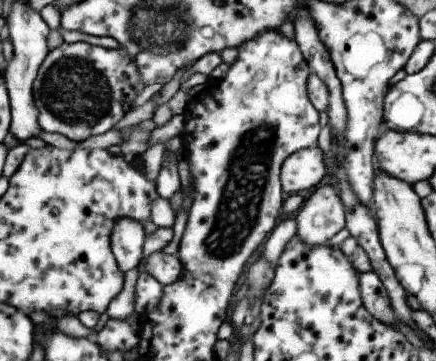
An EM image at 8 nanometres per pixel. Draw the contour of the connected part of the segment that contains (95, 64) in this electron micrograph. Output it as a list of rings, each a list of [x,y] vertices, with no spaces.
[[[83,41],[63,42],[53,47],[45,55],[32,83],[41,130],[76,143],[111,130],[115,122],[132,109],[131,103],[137,95],[133,85],[141,80],[138,72],[132,57],[121,48],[108,50]]]

